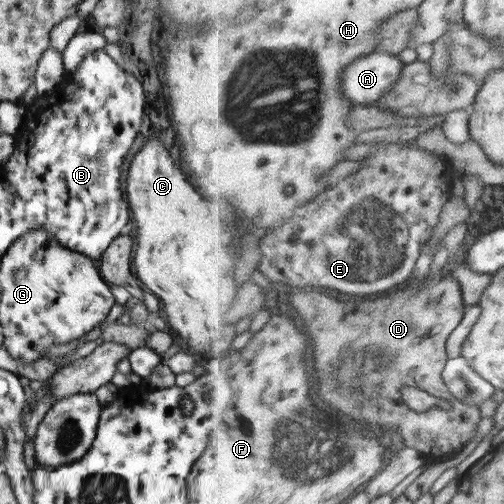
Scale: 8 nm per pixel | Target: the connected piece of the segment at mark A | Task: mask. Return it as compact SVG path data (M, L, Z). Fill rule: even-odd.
M373 52L355 59L341 73L341 92L344 98L357 105L373 104L401 80L405 64L397 54Z

